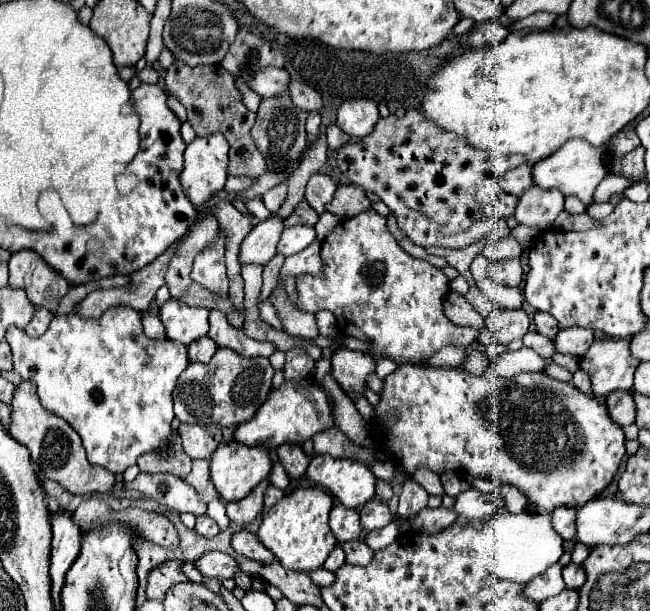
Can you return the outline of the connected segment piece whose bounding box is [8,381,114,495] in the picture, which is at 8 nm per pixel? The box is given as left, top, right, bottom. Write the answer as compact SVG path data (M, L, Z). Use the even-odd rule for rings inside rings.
M22 381L18 389L14 391L12 399L12 419L8 425L8 433L28 447L32 463L40 469L44 479L56 481L60 487L64 487L72 495L92 495L92 493L106 493L114 485L114 475L108 473L104 467L94 467L86 459L86 451L82 447L82 441L78 433L60 417L54 417L54 413L48 413L42 409L36 389L32 389L30 381Z

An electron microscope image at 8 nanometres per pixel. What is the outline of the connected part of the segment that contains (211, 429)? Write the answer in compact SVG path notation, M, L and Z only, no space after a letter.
M180 425L180 437L192 461L210 459L212 451L222 443L222 431L216 425Z

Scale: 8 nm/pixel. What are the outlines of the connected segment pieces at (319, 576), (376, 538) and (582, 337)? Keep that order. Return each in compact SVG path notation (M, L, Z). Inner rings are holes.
M326 569L312 571L312 573L308 573L308 577L310 577L312 583L318 585L318 587L326 587L326 585L330 585L330 583L334 581L334 573L330 573L330 571L326 571Z
M392 521L390 525L386 525L384 529L378 529L378 531L372 531L366 535L366 545L372 549L372 551L378 551L378 549L386 549L388 545L392 545L396 541L396 537L402 533L400 525L396 521Z
M572 327L572 329L564 329L556 335L554 339L556 343L556 351L564 353L564 355L574 355L574 357L584 357L584 353L590 349L590 345L594 343L594 333L592 329L584 329L584 327Z

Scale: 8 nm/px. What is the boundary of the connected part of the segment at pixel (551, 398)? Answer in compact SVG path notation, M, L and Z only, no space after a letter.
M400 365L394 373L390 373L384 379L384 389L380 393L380 401L378 405L374 405L374 413L376 413L376 429L378 429L378 437L380 441L380 449L394 461L394 465L398 469L402 469L404 473L408 473L410 477L416 473L416 469L420 467L428 467L430 471L442 475L444 471L460 471L466 477L480 477L480 479L498 479L500 483L512 485L516 489L520 489L528 503L538 511L538 513L552 513L556 507L582 507L584 503L588 503L590 499L594 499L602 489L606 489L612 481L612 477L618 471L618 465L624 457L624 433L622 429L610 421L604 403L600 403L594 397L588 397L584 393L580 393L572 383L562 383L556 379L550 379L546 373L520 373L516 377L510 379L502 379L502 377L494 377L488 371L482 375L472 375L468 371L464 371L462 367L432 367L432 365Z

